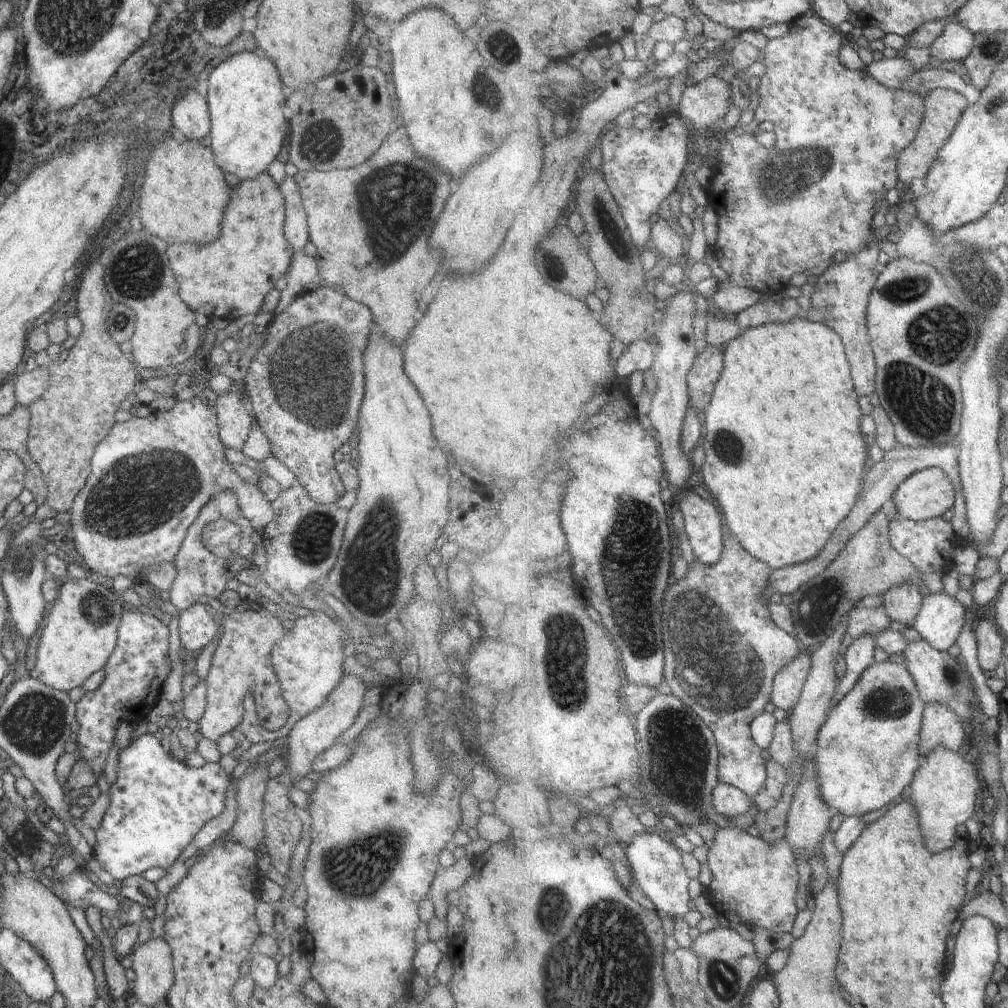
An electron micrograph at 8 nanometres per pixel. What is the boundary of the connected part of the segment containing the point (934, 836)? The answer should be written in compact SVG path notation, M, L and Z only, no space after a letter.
M939 747L928 756L912 786L911 800L919 813L919 824L924 828L924 836L928 836L928 848L932 848L932 852L954 848L960 826L966 825L970 818L976 818L976 801L982 799L986 791L981 779L974 764L947 747Z

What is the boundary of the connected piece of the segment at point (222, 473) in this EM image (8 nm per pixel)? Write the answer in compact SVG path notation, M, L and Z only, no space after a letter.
M198 398L191 400L178 400L174 404L172 410L168 412L152 412L146 418L133 417L128 422L115 423L110 433L104 438L97 446L92 456L91 476L88 476L88 481L76 496L74 503L71 507L70 516L72 517L72 533L74 535L74 542L76 543L76 550L84 559L88 569L94 571L100 576L111 581L116 576L125 576L132 580L132 582L143 582L143 571L149 567L159 566L163 563L174 563L175 557L178 555L180 546L186 537L186 530L196 521L200 510L208 503L214 496L218 496L222 492L231 491L237 499L240 511L243 516L250 520L255 531L261 532L266 526L274 519L274 510L272 509L271 502L265 498L260 488L248 480L244 480L234 472L234 468L226 459L224 454L225 447L219 438L219 427L217 424L217 415L214 405L212 403L204 404Z

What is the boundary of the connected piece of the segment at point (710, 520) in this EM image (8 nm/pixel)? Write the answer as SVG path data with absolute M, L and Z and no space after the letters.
M691 488L681 494L676 503L684 514L685 534L689 537L698 561L717 564L725 550L726 536L720 514L714 504L704 500Z

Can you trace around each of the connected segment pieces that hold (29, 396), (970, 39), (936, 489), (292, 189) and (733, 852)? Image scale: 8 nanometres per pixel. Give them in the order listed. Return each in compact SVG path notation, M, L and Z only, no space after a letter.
M49 368L27 371L18 370L12 378L16 406L28 409L49 388Z
M947 21L945 34L932 46L932 56L940 61L966 61L974 51L975 36L961 23Z
M931 467L909 477L895 495L895 504L904 519L925 522L941 518L955 507L956 486L948 472Z
M287 177L279 186L279 190L285 205L284 239L293 252L304 252L304 246L308 244L308 230L300 190L292 177Z
M740 827L718 829L714 838L707 862L713 872L713 882L707 892L715 905L737 913L750 928L791 933L799 912L796 896L802 880L792 844L787 838L768 843Z

